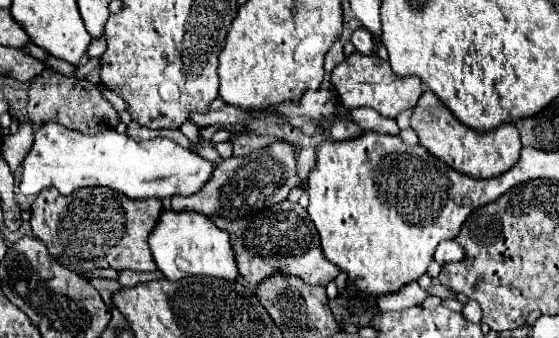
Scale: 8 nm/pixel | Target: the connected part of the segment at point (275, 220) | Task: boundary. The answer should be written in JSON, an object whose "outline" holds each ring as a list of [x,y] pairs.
{"outline":[[[286,199],[282,203],[272,205],[266,211],[260,211],[252,219],[226,221],[214,217],[212,221],[220,229],[230,233],[230,241],[236,251],[238,271],[252,285],[260,283],[262,279],[266,279],[276,271],[298,275],[310,285],[326,285],[340,273],[340,269],[334,263],[328,263],[328,259],[324,259],[324,253],[320,251],[320,237],[316,235],[316,227],[312,219],[308,219],[306,209],[302,209],[298,203],[290,203]]]}

